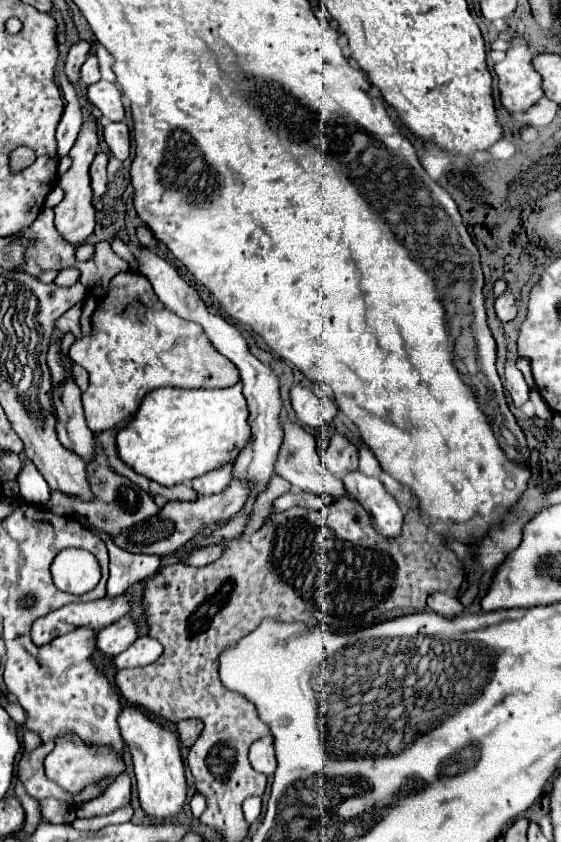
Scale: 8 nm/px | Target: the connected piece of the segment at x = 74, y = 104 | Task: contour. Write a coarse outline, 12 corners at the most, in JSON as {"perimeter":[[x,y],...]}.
{"perimeter":[[59,69],[65,113],[57,127],[57,153],[63,157],[75,145],[83,111],[77,87]]}

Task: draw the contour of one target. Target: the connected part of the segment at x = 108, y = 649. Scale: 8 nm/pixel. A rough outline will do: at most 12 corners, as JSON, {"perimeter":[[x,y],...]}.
{"perimeter":[[129,617],[101,629],[95,647],[103,657],[115,657],[137,639]]}

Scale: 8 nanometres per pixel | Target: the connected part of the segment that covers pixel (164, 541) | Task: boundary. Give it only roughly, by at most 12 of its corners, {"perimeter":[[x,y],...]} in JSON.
{"perimeter":[[247,479],[193,503],[173,501],[113,541],[167,555],[199,529],[231,519],[253,495]]}

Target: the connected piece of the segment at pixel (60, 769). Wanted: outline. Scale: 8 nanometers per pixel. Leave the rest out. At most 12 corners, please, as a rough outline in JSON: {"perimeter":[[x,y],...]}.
{"perimeter":[[65,733],[45,757],[45,775],[69,795],[117,777],[113,747]]}

